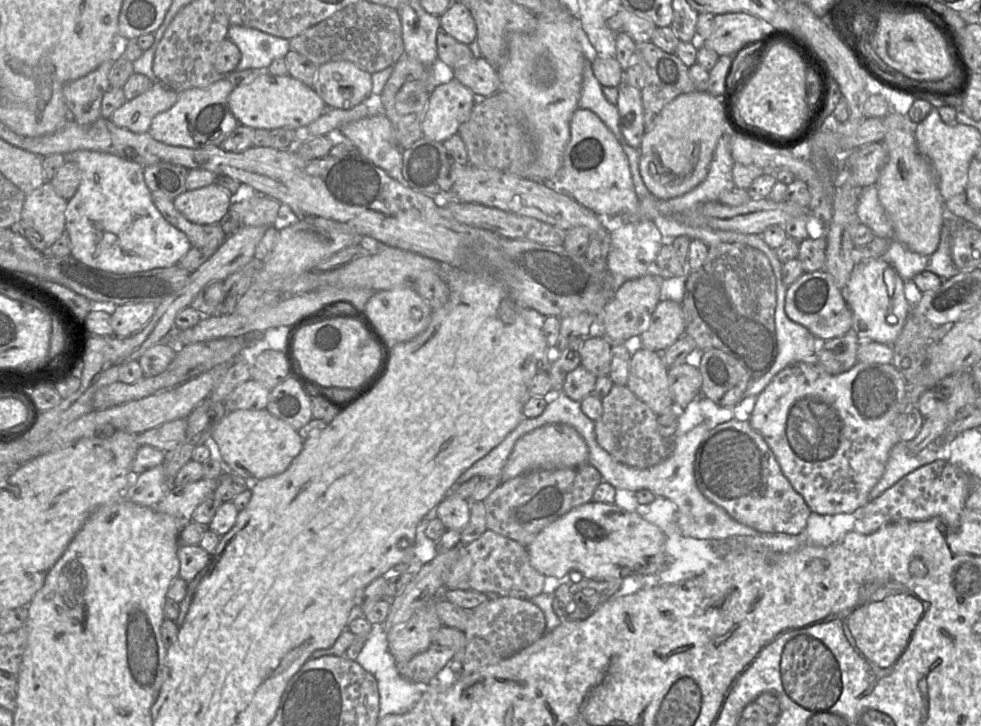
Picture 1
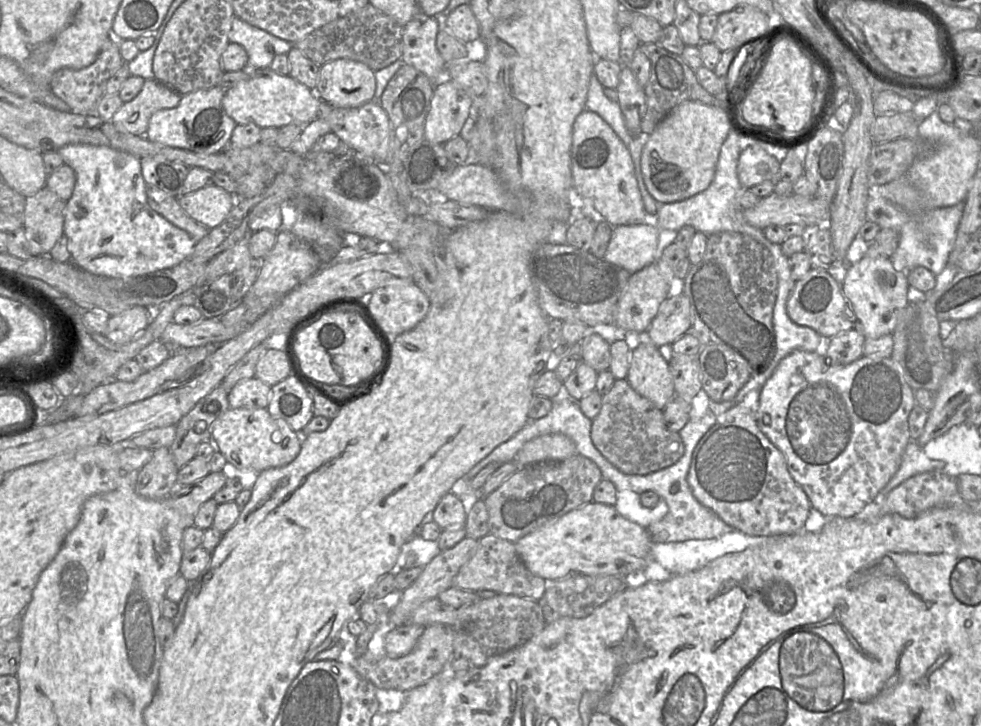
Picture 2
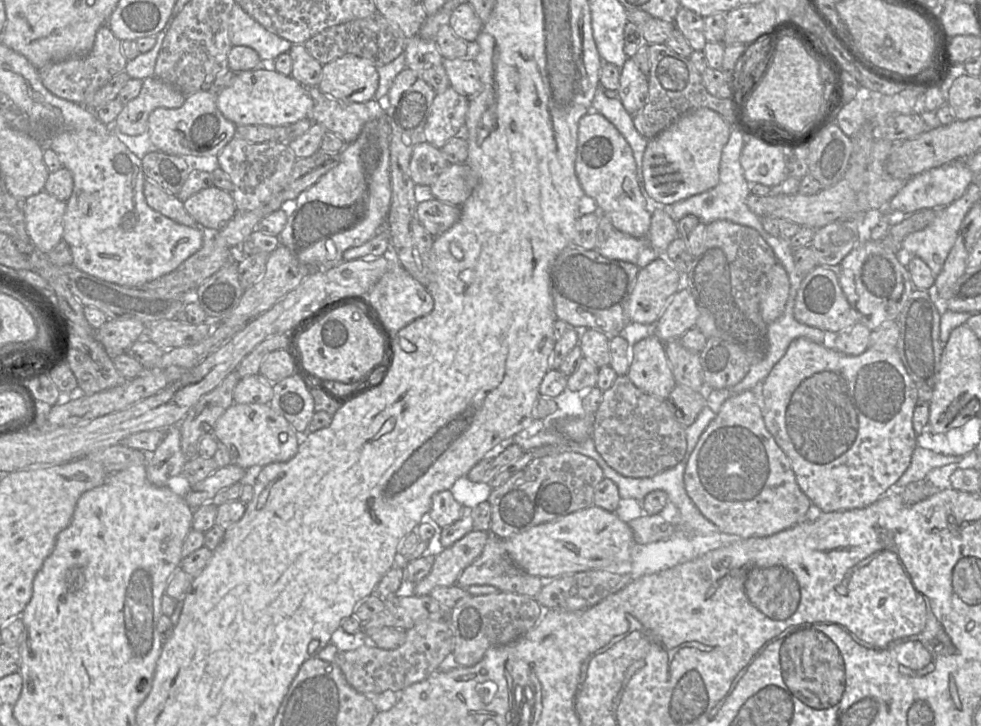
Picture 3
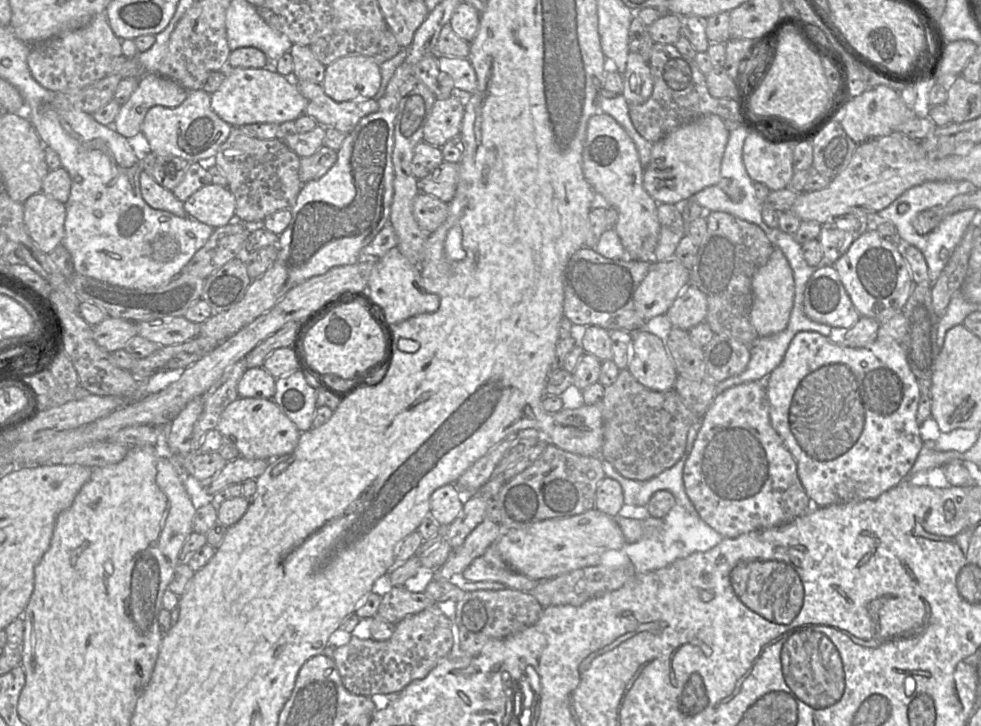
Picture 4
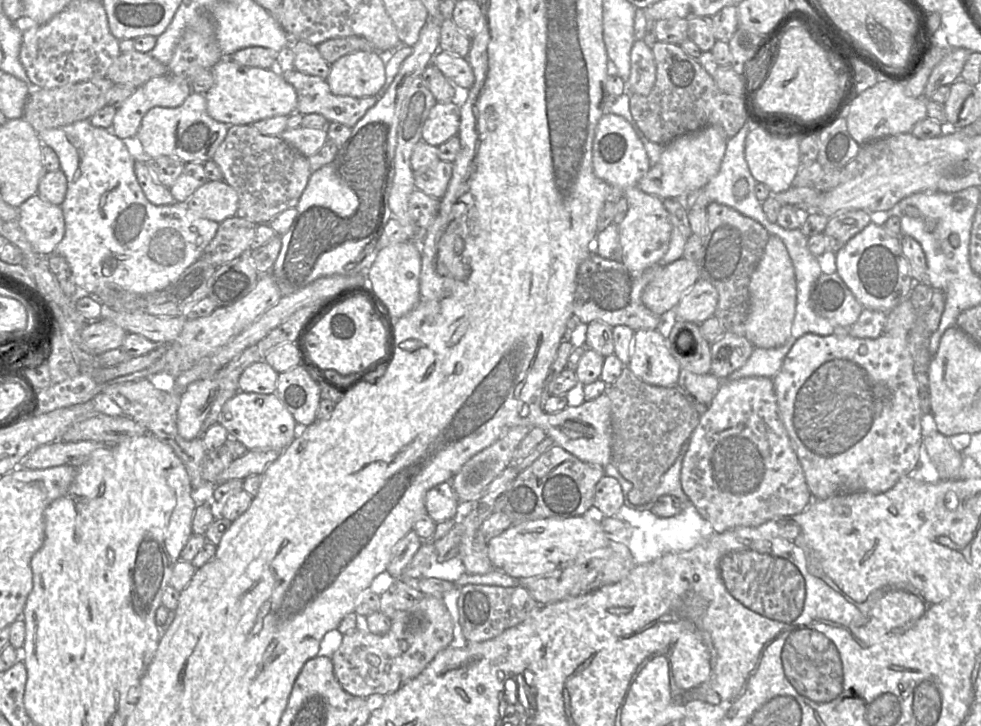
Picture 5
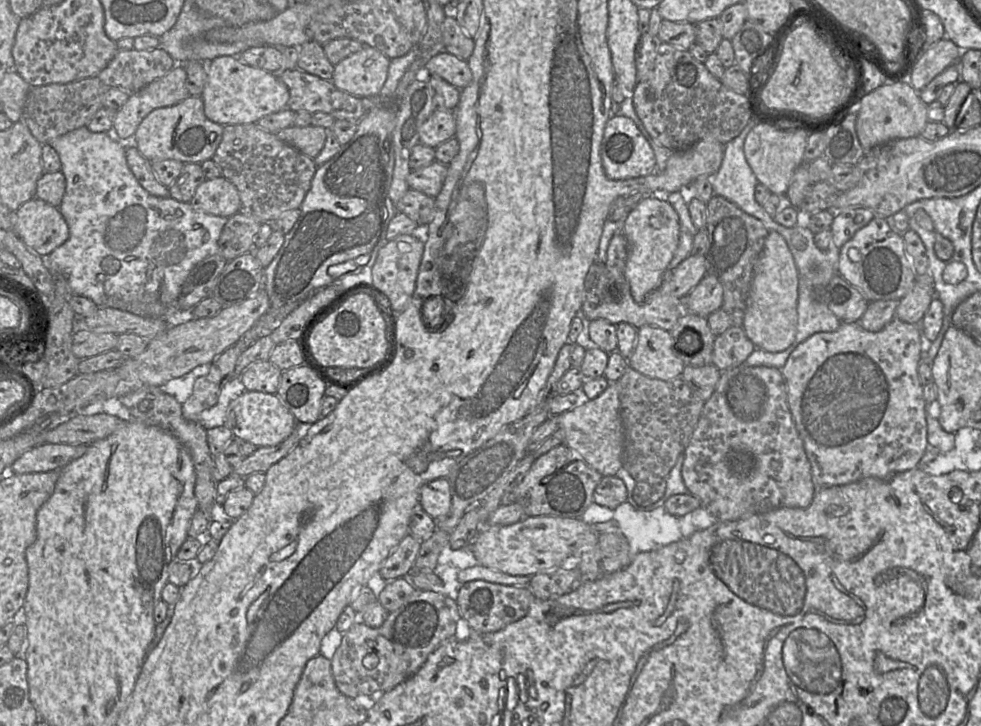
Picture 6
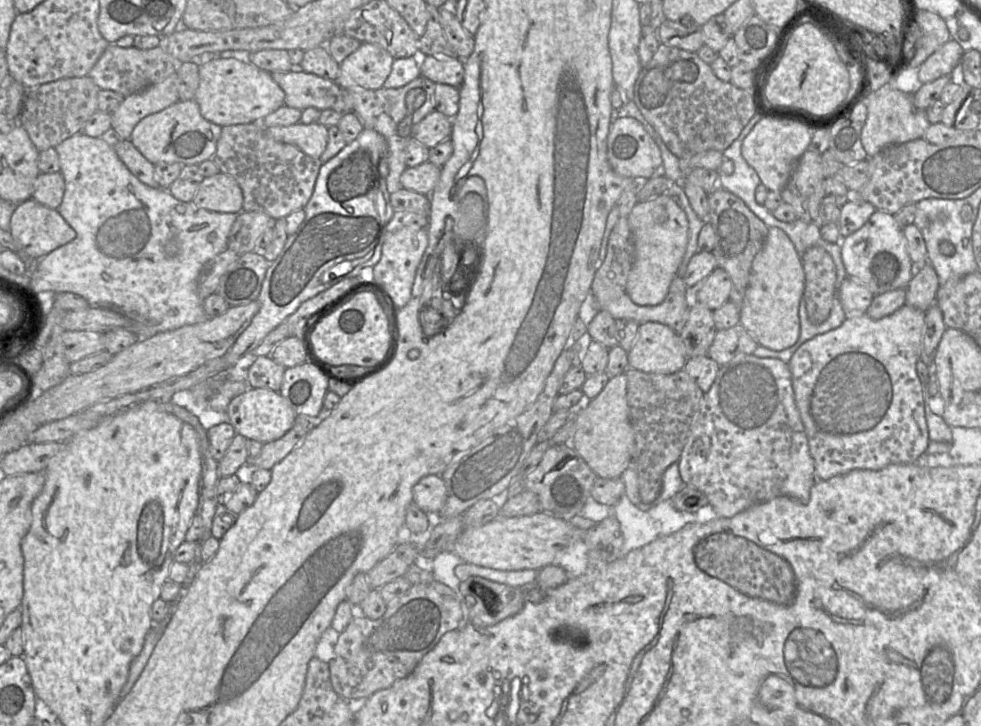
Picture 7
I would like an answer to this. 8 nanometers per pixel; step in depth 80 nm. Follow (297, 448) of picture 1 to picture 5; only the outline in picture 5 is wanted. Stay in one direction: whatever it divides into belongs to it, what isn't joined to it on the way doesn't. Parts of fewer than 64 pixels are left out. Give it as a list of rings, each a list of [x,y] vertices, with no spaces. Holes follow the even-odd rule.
[[[237,392],[232,398],[230,398],[222,407],[220,412],[218,423],[221,424],[227,431],[229,438],[237,440],[244,444],[246,448],[250,450],[284,450],[295,438],[297,438],[297,433],[301,428],[307,426],[299,426],[293,415],[286,409],[282,402],[277,397],[276,393],[273,394],[260,394],[254,392]]]

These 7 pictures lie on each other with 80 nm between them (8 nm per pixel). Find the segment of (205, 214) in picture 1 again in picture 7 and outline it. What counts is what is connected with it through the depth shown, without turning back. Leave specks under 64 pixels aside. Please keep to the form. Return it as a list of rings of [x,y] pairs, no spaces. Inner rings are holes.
[[[218,172],[203,179],[192,202],[208,211],[240,213],[243,211],[243,192],[233,177]]]

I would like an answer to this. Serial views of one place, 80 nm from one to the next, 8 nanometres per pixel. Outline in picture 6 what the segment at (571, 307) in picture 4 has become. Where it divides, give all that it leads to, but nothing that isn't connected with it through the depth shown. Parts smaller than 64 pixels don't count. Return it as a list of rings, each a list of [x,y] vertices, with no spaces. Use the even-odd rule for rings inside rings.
[[[595,261],[585,279],[582,313],[590,321],[604,319],[615,326],[626,322],[637,329],[643,326],[656,326],[670,331],[684,312],[684,301],[674,297],[671,292],[672,271],[667,269],[660,286],[648,295],[646,301],[637,303],[631,295],[630,285],[624,274],[612,274],[604,263]]]

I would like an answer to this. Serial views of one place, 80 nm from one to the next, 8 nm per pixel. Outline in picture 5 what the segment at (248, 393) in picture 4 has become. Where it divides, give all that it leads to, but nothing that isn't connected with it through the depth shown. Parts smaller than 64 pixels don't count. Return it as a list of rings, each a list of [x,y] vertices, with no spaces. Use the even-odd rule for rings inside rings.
[[[264,360],[255,362],[245,368],[238,380],[241,392],[260,394],[276,393],[279,373]]]

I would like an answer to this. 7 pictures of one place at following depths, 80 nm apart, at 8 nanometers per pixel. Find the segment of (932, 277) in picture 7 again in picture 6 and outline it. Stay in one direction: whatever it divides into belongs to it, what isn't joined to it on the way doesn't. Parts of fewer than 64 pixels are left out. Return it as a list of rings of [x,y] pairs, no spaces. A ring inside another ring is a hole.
[[[930,274],[917,277],[911,290],[899,301],[895,317],[903,322],[920,325],[935,296]]]

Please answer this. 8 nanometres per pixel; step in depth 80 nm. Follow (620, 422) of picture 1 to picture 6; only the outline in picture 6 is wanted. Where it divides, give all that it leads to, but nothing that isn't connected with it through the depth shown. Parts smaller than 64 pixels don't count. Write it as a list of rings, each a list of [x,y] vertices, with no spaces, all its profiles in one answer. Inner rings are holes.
[[[629,365],[617,384],[620,417],[624,428],[623,468],[635,480],[633,500],[639,506],[649,506],[663,497],[668,475],[679,455],[685,451],[705,402],[681,376],[668,381],[654,379],[637,372]]]

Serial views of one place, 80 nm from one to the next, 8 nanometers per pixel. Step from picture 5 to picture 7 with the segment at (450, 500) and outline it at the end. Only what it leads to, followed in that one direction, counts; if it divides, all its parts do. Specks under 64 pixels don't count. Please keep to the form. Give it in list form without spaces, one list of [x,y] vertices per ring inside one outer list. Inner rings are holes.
[[[441,475],[422,477],[413,487],[413,503],[424,512],[440,512],[447,499],[447,489]]]

